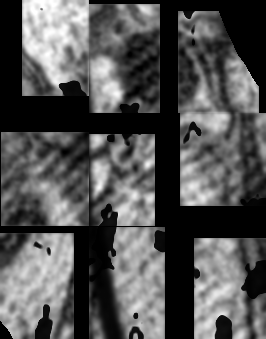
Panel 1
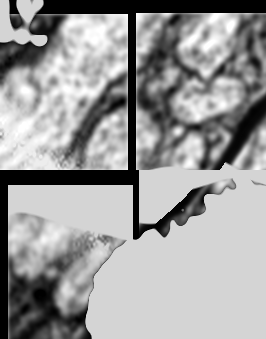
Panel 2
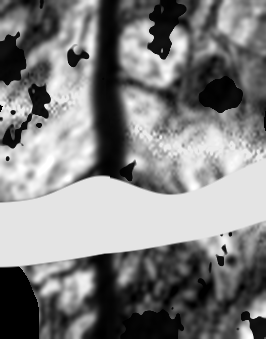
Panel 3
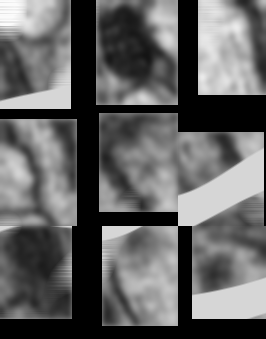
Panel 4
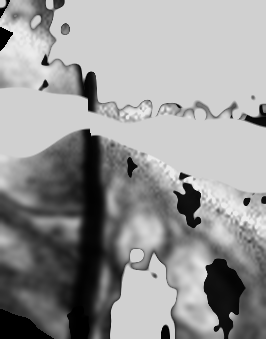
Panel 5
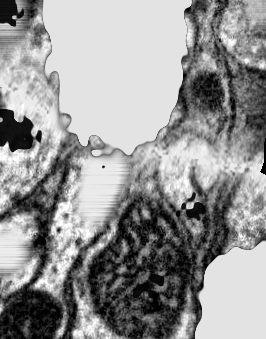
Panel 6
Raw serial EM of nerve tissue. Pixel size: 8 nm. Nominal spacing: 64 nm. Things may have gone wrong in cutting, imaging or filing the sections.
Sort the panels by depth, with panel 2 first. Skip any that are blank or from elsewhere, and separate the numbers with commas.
2, 6, 3, 5, 4, 1

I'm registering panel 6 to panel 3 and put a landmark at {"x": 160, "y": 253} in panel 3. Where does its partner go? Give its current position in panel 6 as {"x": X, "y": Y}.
{"x": 143, "y": 212}

